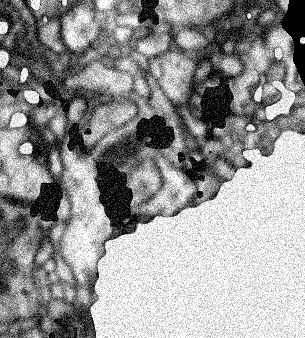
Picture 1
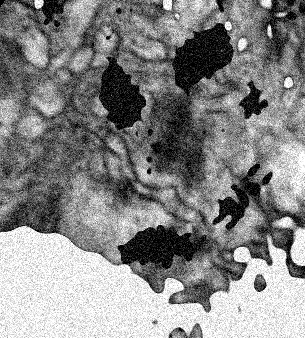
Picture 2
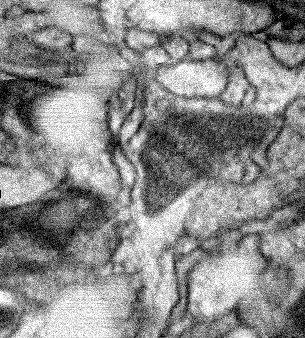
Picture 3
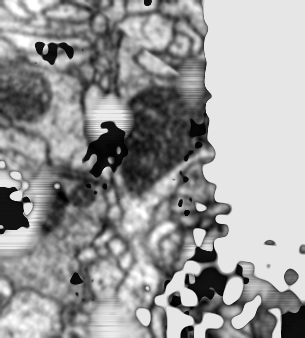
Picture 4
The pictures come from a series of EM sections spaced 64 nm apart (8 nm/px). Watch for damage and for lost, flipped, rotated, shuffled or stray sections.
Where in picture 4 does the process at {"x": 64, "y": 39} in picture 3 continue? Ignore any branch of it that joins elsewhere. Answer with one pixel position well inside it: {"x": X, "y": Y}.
{"x": 70, "y": 13}

